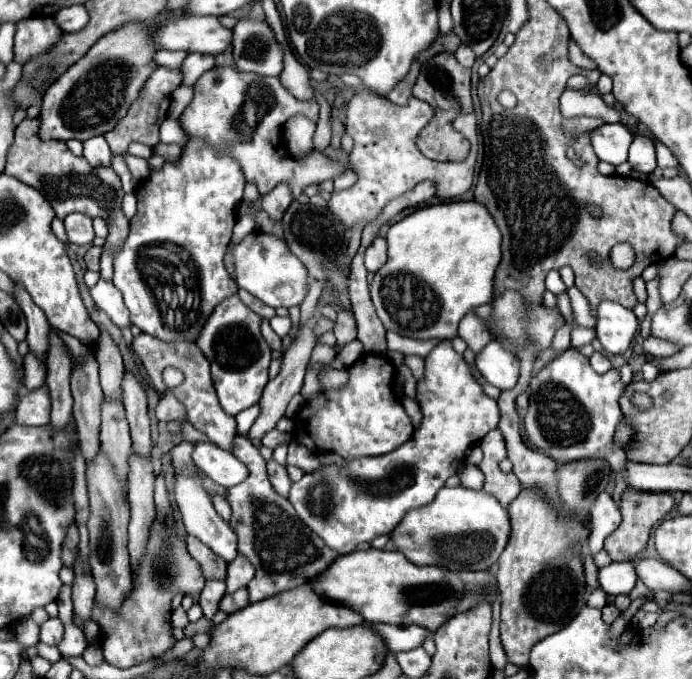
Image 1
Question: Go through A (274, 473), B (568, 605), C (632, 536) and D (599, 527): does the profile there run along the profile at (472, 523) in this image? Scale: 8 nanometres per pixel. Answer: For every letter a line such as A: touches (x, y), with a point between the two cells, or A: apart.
A: apart
B: touches (509, 536)
C: apart
D: apart

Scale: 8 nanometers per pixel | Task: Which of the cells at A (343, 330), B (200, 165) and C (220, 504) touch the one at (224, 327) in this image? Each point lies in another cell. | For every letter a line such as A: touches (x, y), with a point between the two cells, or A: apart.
A: apart
B: touches (212, 313)
C: apart

